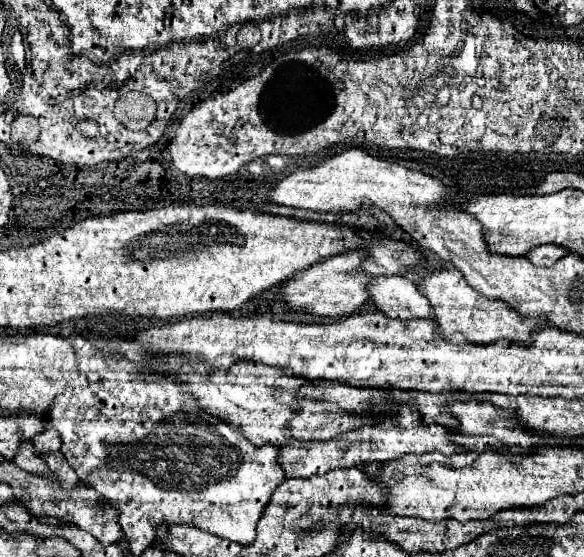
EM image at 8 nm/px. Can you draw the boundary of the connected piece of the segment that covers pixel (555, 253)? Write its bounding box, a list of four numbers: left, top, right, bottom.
[525,246,567,266]

